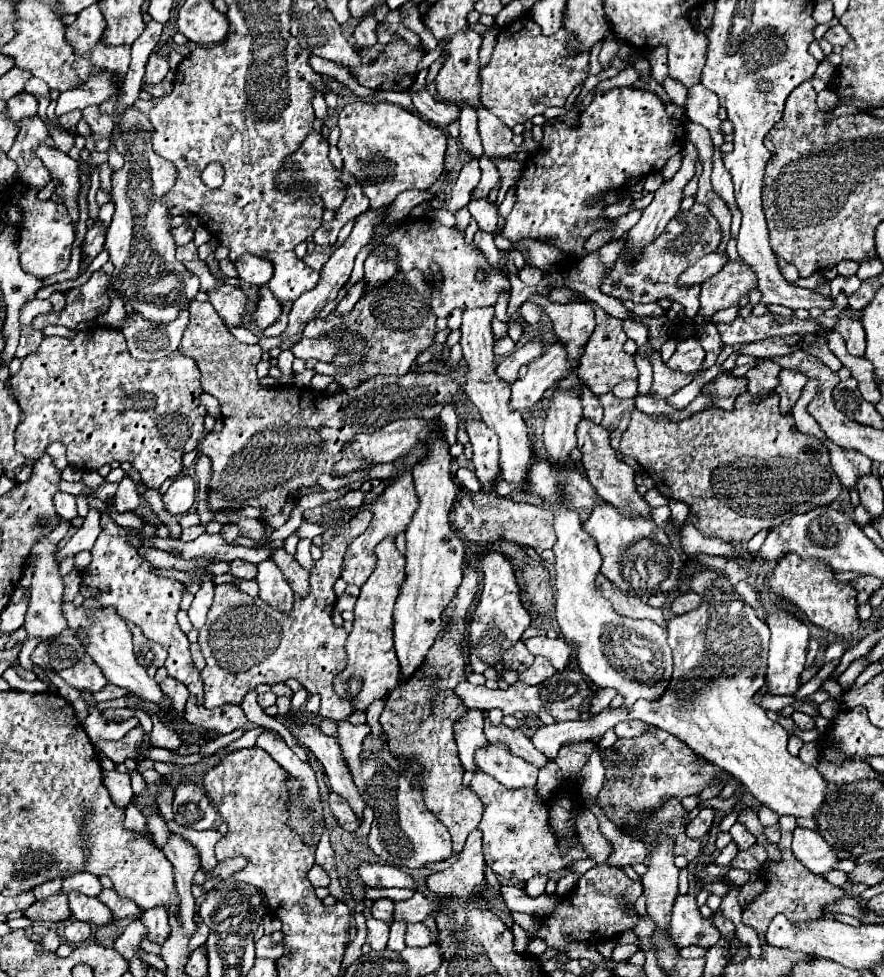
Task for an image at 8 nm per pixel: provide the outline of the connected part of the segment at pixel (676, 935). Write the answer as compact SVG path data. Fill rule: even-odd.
M691 894L677 896L675 910L671 912L669 932L679 948L691 944L711 948L715 944L715 926L699 914L697 902Z

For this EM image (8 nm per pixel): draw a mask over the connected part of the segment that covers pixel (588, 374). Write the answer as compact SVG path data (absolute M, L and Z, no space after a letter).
M587 302L587 304L591 304L595 308L597 326L595 326L595 334L591 334L591 338L589 338L589 342L585 346L585 352L583 352L581 360L579 360L581 364L577 368L577 374L579 374L579 378L583 378L587 382L587 386L591 388L593 394L601 396L601 394L611 392L625 378L633 378L635 380L639 376L639 372L637 372L633 356L623 350L623 344L627 340L623 328L621 328L623 322L613 318L613 316L609 316L609 314L605 314L597 304L593 304L593 302Z

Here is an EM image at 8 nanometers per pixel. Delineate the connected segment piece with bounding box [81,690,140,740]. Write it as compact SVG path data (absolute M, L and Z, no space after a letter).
M81 690L81 696L85 700L85 704L89 704L89 716L83 724L87 736L91 740L99 740L99 738L111 738L111 740L121 740L129 730L140 725L139 720L136 717L132 717L125 720L125 724L117 724L117 722L107 722L101 714L99 714L99 708L95 706L95 700L93 700L93 694L89 690Z

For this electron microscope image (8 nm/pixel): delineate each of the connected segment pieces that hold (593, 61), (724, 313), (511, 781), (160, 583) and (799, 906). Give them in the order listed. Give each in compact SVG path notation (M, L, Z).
M602 41L596 44L590 52L591 53L589 59L590 69L589 69L588 77L597 75L602 71L602 66L598 60L598 55L602 44L603 44Z
M733 304L733 306L725 308L725 310L715 312L715 316L711 316L711 320L713 320L715 324L717 324L717 322L731 322L731 320L735 320L737 314L739 314L739 304Z
M487 744L475 752L475 764L481 772L493 776L507 788L525 788L537 784L537 768L511 754L507 744Z
M107 512L101 516L101 534L91 550L93 562L89 568L81 572L81 594L85 598L93 596L101 602L101 606L113 606L119 616L133 626L139 626L145 636L163 648L167 648L169 658L165 662L165 668L171 678L183 682L189 688L189 694L195 698L197 706L203 706L203 684L201 676L193 666L191 654L189 654L189 640L187 636L179 630L179 624L175 620L175 614L179 612L179 602L181 602L181 592L183 584L173 582L169 578L159 578L153 574L153 566L143 560L137 554L137 548L129 548L127 544L127 532L129 528L117 526Z
M781 816L779 820L781 826L781 840L779 840L779 848L783 852L783 860L781 862L767 862L765 864L765 892L751 902L749 906L743 908L743 924L751 926L757 930L761 944L763 944L763 932L767 932L767 924L773 920L775 914L785 914L791 922L799 922L799 920L817 920L819 916L827 916L827 918L835 918L833 914L823 914L823 906L845 896L845 890L839 886L831 886L823 876L815 876L813 872L807 872L807 868L803 868L795 856L791 856L791 832L795 830L795 816Z

